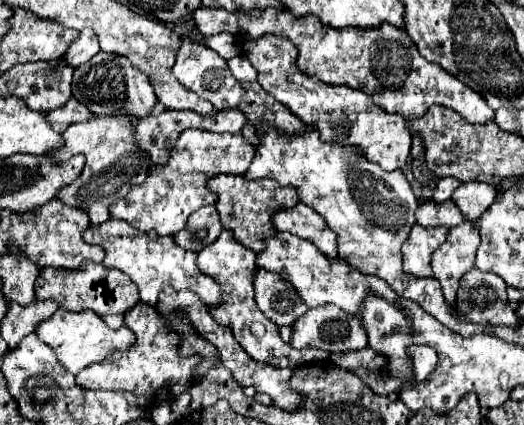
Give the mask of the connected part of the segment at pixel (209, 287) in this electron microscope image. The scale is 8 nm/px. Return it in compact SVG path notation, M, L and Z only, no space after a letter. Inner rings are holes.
M109 218L107 222L103 222L99 226L89 226L83 232L83 240L89 244L101 246L105 250L103 266L125 272L131 278L131 282L139 288L141 300L147 304L153 304L153 306L157 304L157 296L163 286L173 286L175 290L191 290L207 306L217 306L221 302L219 284L215 284L213 278L207 278L201 272L197 272L193 276L193 266L195 266L197 254L175 246L173 236L159 236L159 234L155 234L155 230L141 232L123 220Z

